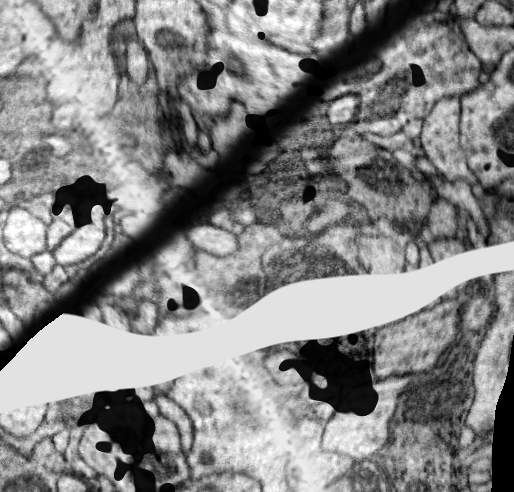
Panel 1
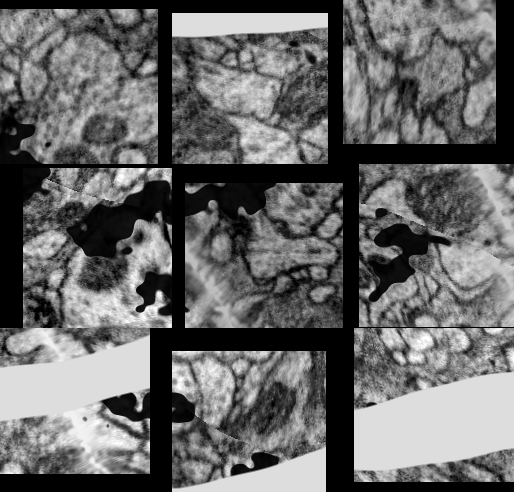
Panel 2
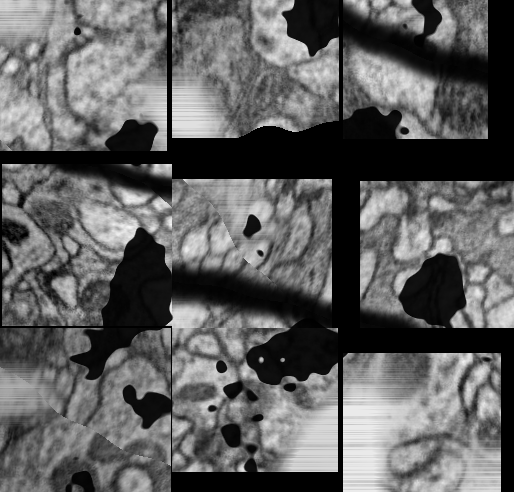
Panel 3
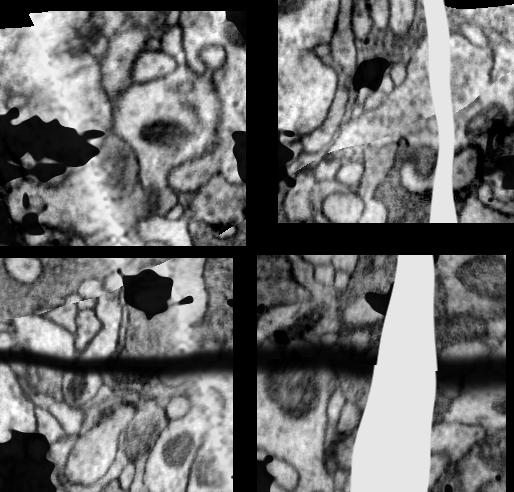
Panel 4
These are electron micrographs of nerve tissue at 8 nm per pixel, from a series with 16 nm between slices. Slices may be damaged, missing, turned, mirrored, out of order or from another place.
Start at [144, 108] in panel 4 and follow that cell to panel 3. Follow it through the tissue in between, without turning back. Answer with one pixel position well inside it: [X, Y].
[188, 385]

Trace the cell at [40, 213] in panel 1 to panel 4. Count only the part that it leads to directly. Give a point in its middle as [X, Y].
[64, 314]

